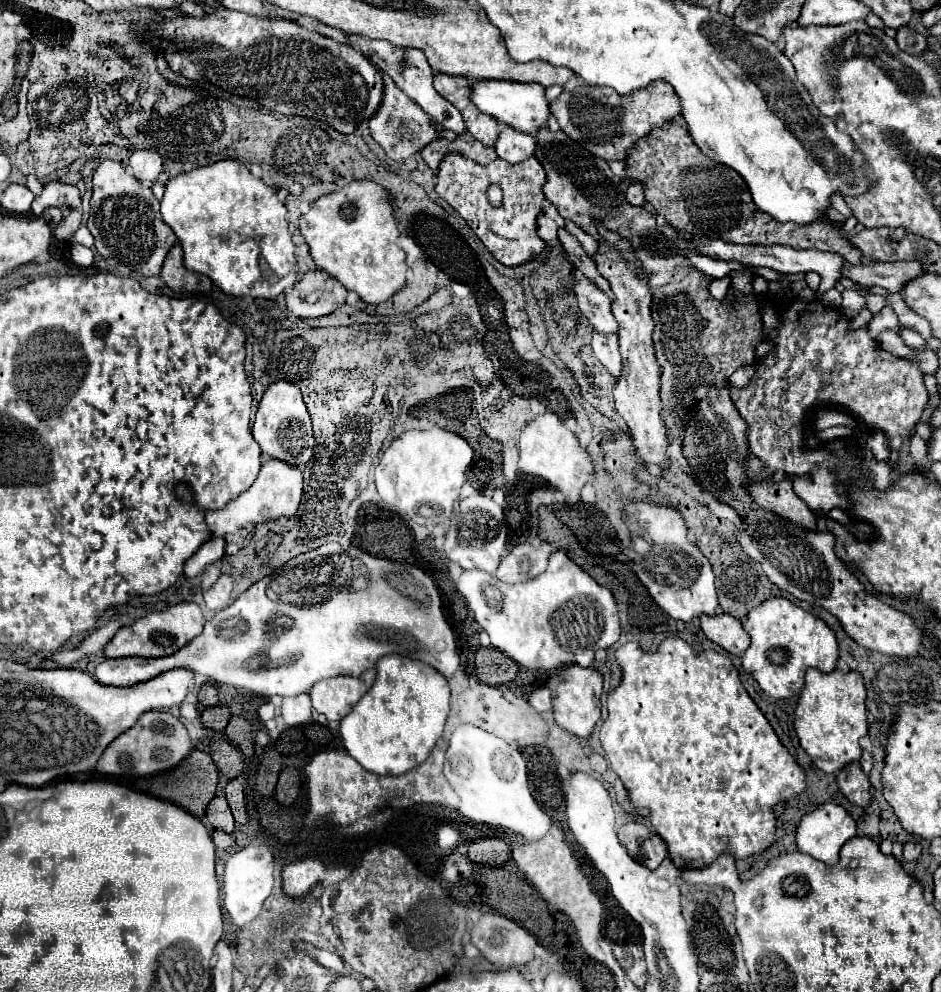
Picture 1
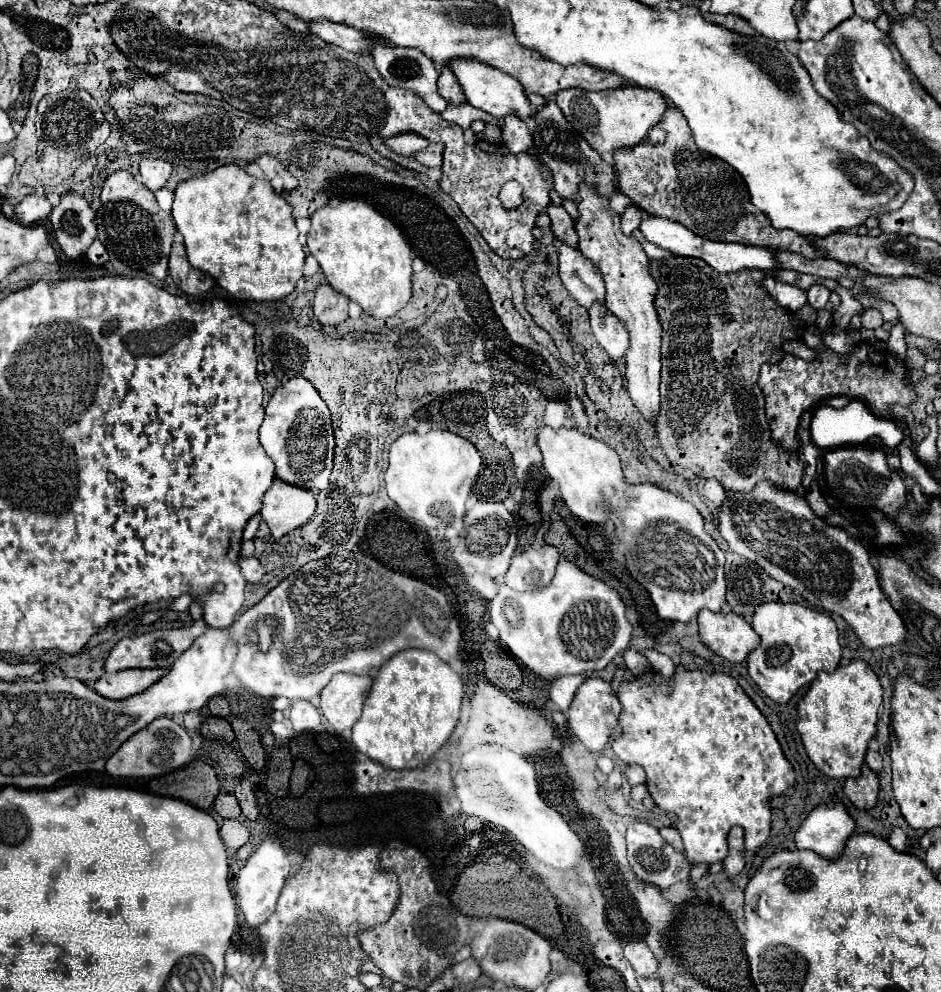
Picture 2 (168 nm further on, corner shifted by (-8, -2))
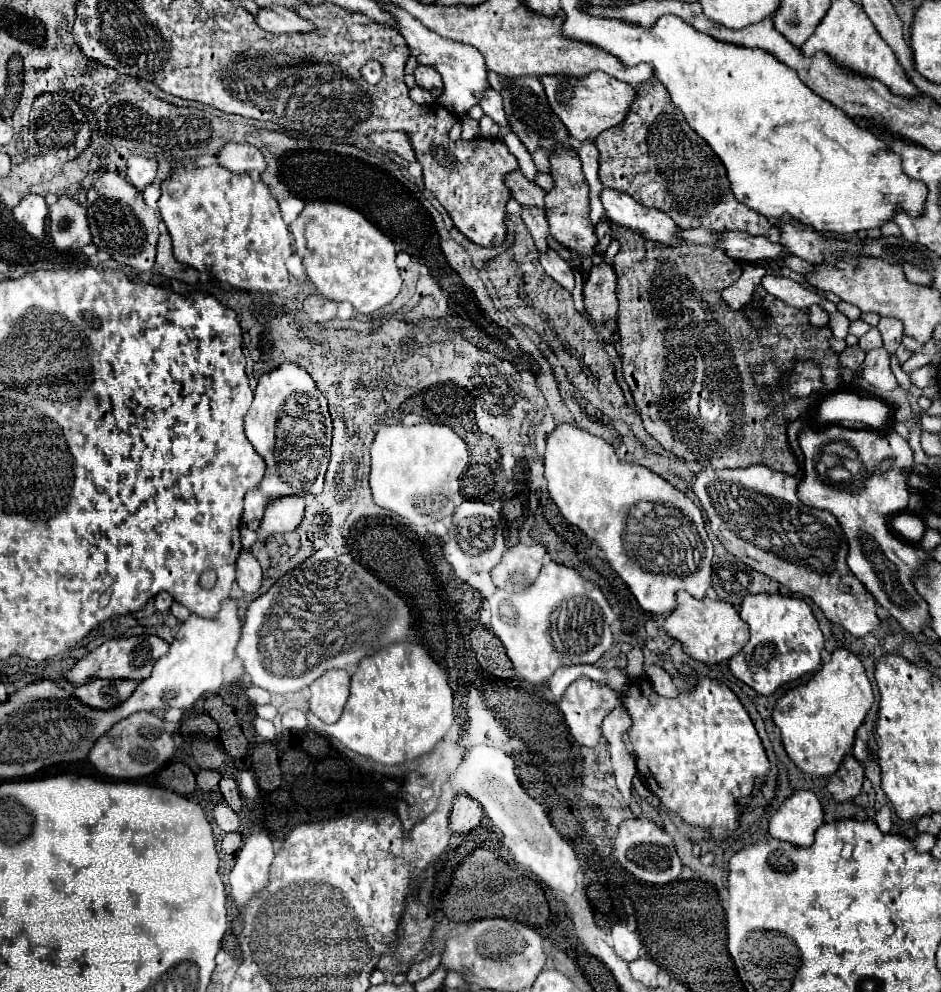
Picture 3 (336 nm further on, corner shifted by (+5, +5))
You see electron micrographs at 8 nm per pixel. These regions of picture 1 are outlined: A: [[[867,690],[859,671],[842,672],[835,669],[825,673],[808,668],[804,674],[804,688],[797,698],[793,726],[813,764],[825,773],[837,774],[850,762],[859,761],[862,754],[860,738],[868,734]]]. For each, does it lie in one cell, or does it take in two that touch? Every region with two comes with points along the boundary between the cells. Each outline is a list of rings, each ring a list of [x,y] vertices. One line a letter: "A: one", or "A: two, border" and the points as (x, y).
A: one

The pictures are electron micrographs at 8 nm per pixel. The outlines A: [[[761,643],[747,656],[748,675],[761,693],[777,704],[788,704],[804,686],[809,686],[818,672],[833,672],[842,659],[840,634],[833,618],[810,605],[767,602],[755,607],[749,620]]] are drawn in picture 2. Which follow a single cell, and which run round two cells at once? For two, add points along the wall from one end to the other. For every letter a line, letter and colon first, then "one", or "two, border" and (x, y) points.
A: one

